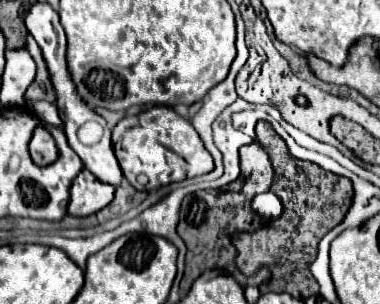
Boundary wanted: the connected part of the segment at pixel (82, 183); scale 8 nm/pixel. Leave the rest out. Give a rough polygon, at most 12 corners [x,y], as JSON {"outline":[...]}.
{"outline":[[83,169],[69,215],[87,217],[111,203],[115,187]]}

